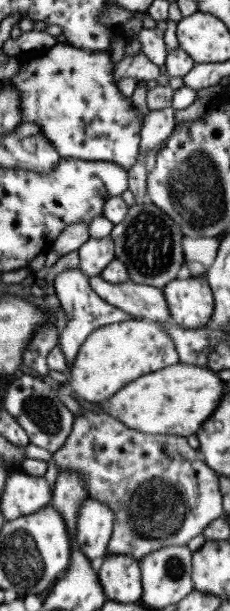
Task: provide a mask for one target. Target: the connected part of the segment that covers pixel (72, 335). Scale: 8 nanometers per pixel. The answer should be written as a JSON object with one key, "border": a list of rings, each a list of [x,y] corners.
{"border":[[[68,269],[58,273],[54,277],[53,288],[62,313],[64,313],[64,325],[57,333],[57,344],[60,345],[60,349],[64,353],[67,368],[74,361],[73,357],[78,352],[78,347],[92,330],[96,330],[96,328],[104,324],[133,318],[132,315],[126,314],[123,310],[118,310],[101,300],[89,288],[88,277],[78,269]]]}

